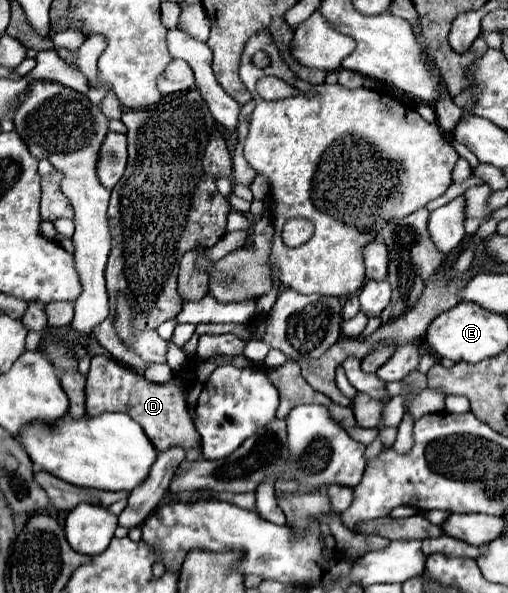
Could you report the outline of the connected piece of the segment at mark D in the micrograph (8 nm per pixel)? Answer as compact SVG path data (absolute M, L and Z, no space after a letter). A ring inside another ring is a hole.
M93 356L91 370L87 376L87 416L97 416L103 412L123 412L129 414L135 422L141 424L153 446L163 452L171 446L181 446L185 450L197 446L201 436L197 434L193 420L187 412L187 392L189 382L187 374L175 374L165 384L155 384L145 380L141 374L133 372L131 368L117 364L109 356Z

